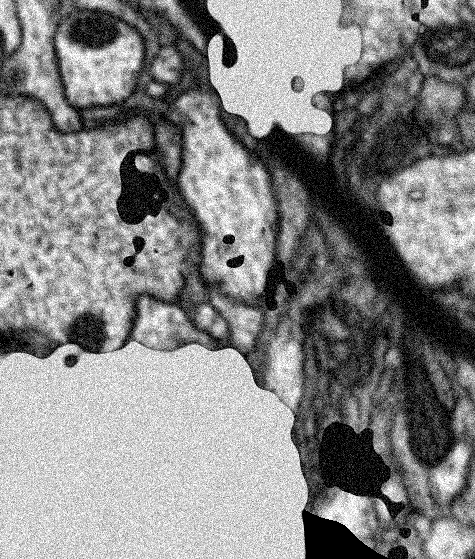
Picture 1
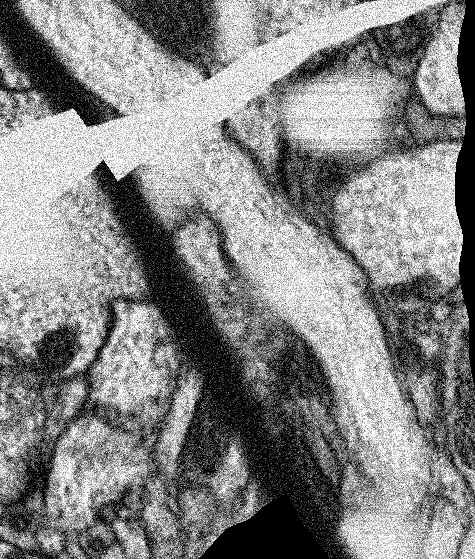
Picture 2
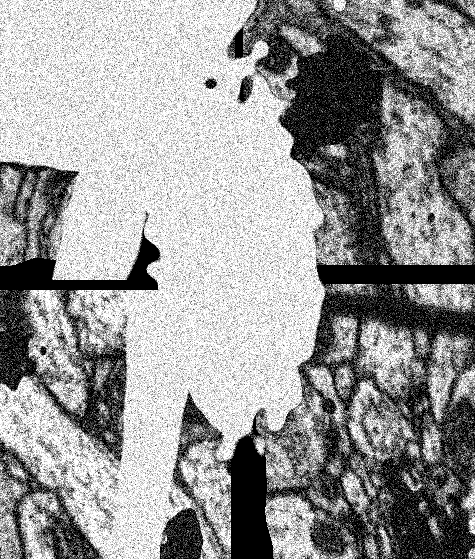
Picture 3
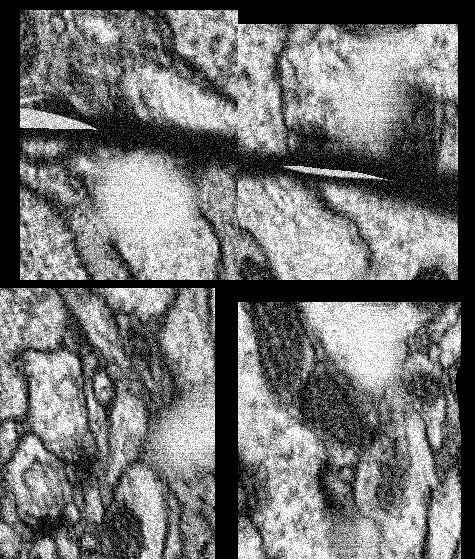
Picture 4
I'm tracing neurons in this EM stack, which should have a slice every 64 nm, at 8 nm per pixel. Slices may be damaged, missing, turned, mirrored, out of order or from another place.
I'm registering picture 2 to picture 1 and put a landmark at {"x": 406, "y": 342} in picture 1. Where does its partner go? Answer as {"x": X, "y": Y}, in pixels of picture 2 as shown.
{"x": 283, "y": 410}

